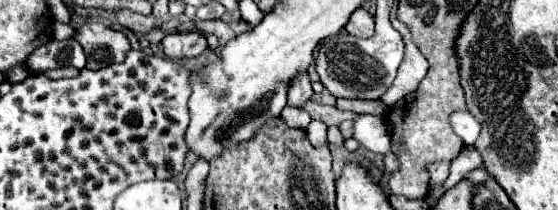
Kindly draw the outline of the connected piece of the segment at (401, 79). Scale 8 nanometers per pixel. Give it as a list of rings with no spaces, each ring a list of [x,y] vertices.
[[[393,20],[393,26],[401,32],[401,36],[405,40],[405,58],[403,58],[403,62],[399,66],[399,74],[397,74],[393,86],[381,96],[381,100],[385,102],[385,106],[393,106],[405,94],[413,92],[419,86],[419,82],[425,78],[427,68],[429,68],[425,56],[417,48],[413,48],[413,42],[409,42],[409,30],[407,30],[407,26],[401,24],[399,20]]]

